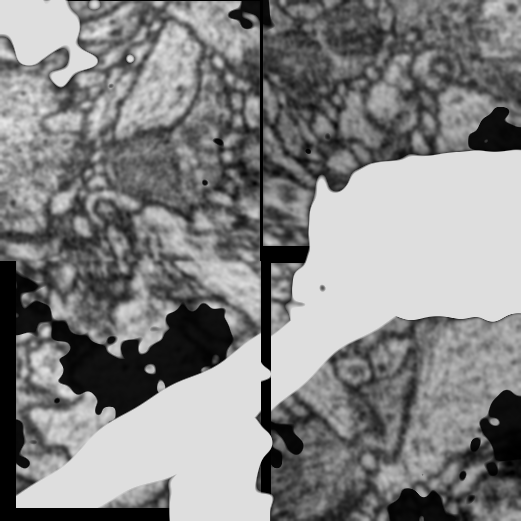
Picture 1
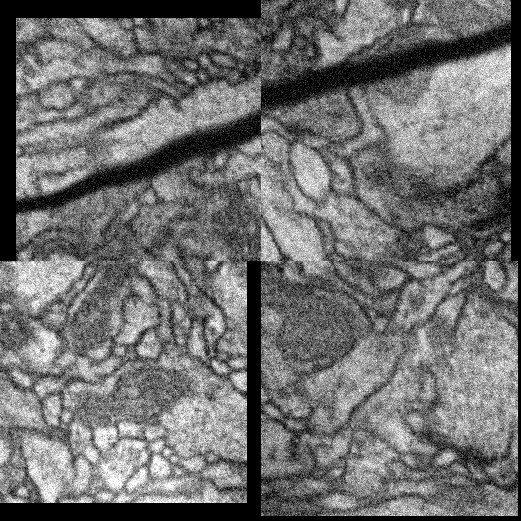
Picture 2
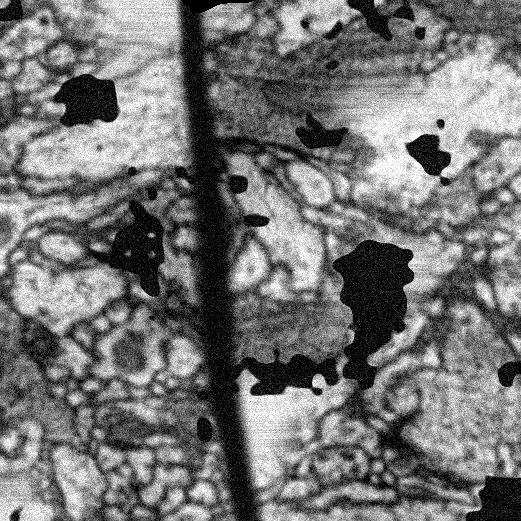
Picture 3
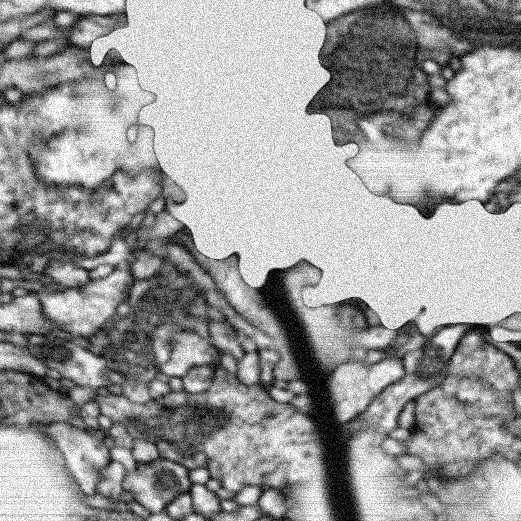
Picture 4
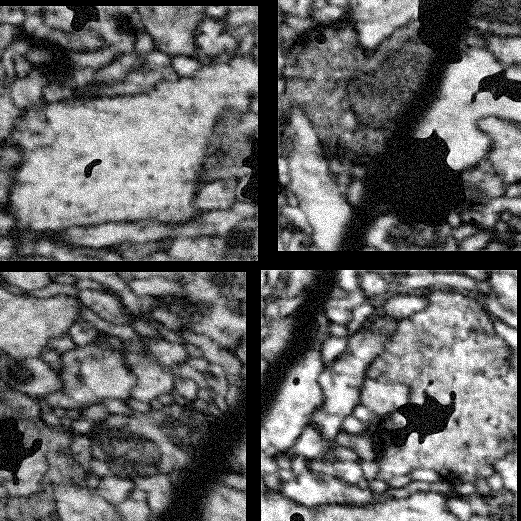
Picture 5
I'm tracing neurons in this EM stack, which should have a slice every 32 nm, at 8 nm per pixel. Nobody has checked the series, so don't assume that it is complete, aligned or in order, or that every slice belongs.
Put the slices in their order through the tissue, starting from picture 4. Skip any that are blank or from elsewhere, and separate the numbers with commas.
4, 2, 3, 5, 1

